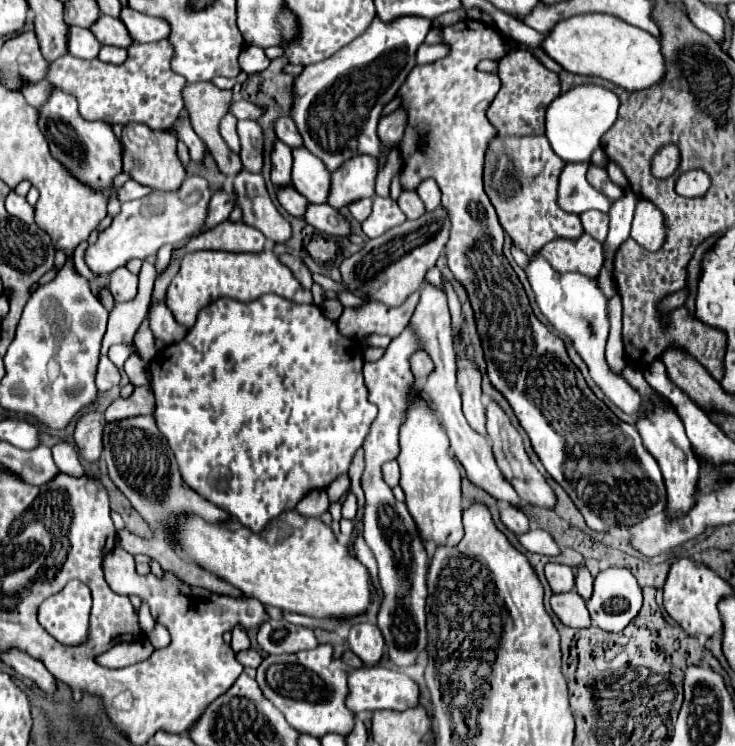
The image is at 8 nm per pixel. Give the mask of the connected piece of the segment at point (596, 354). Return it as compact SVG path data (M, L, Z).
M534 254L530 258L530 266L528 266L526 274L528 274L530 286L532 286L534 294L536 294L536 302L540 306L542 314L548 318L548 322L554 326L554 330L560 336L568 336L574 342L578 354L582 356L582 360L590 368L592 380L600 386L600 390L620 410L624 410L630 416L636 416L638 418L642 414L652 412L654 410L654 404L650 400L646 400L634 386L630 386L630 382L622 374L614 372L608 366L608 362L606 362L604 348L606 348L606 336L608 336L608 328L610 328L608 314L606 314L608 300L600 292L596 280L594 278L588 278L588 276L582 276L582 274L558 274L538 254Z

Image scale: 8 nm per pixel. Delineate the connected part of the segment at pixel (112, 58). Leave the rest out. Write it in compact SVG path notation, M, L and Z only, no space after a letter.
M104 46L102 50L100 50L100 54L98 54L98 58L102 60L102 62L110 62L110 64L122 64L124 60L126 60L126 50L122 50L122 48L114 48L114 46Z

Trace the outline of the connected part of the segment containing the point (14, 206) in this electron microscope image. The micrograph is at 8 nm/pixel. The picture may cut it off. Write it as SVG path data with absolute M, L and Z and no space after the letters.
M10 192L10 196L6 198L6 210L26 224L34 224L34 208L26 202L26 198L20 198L16 192Z

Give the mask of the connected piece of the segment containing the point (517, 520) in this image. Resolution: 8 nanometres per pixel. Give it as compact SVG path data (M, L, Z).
M500 504L500 518L502 518L504 526L510 528L516 536L530 530L530 520L522 512L518 512L516 508L512 508L508 504Z

